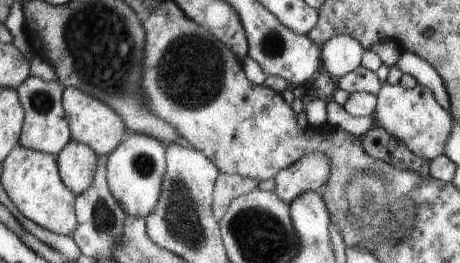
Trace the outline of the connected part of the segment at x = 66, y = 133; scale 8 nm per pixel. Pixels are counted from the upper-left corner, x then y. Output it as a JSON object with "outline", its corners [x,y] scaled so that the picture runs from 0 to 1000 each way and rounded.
{"outline":[[[70,281],[39,338],[59,430],[48,551],[67,570],[133,586],[161,532],[157,471],[150,464],[148,426],[139,399],[143,346],[139,319],[130,304],[107,312]]]}

